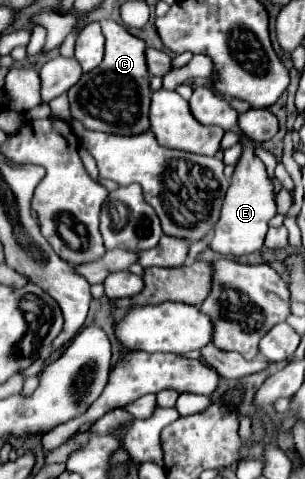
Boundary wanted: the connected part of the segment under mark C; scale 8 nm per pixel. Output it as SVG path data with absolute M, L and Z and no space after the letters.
M102 20L102 34L106 34L106 52L104 60L98 68L94 68L88 74L82 74L82 78L74 84L72 90L68 90L70 106L72 106L72 120L80 120L88 130L100 130L100 132L116 132L120 136L134 136L140 132L150 130L148 110L150 110L150 74L146 64L146 42L126 32L120 24L114 20Z

